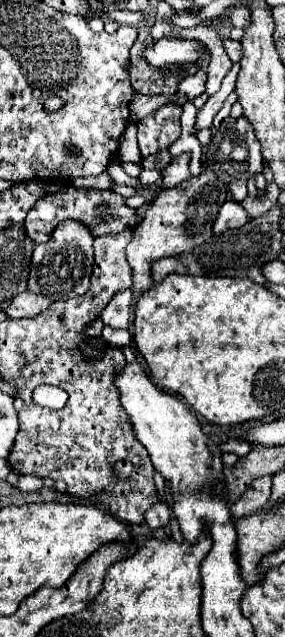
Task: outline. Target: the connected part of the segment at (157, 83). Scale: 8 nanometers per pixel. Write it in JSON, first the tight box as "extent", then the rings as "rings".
{"extent":[131,26,183,96],"rings":[[[141,26],[139,36],[135,40],[135,46],[131,48],[131,62],[133,62],[131,84],[133,84],[133,90],[137,94],[145,94],[145,96],[155,96],[155,94],[171,96],[177,92],[177,86],[183,80],[183,76],[175,76],[175,72],[173,72],[173,76],[169,76],[169,72],[165,72],[165,76],[163,76],[163,72],[159,68],[149,66],[141,58],[141,52],[153,44],[149,30],[151,30],[149,26]]]}

